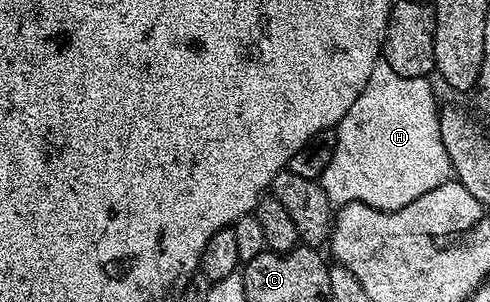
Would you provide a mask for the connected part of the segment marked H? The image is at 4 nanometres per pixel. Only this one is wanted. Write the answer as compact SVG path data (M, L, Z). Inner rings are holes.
M381 60L374 65L364 92L356 96L356 104L348 108L336 127L336 152L332 152L332 164L324 168L320 179L331 204L341 208L349 202L363 202L377 210L399 210L412 204L412 200L420 200L424 192L451 181L450 157L444 152L444 140L440 140L440 102L434 99L430 81L429 77L400 76Z

